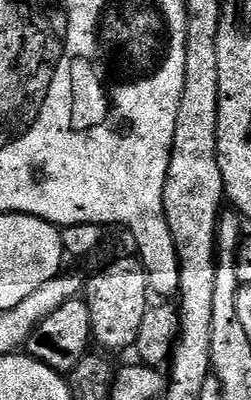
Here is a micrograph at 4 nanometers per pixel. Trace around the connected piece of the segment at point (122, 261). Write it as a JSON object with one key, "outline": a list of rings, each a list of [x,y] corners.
{"outline":[[[131,257],[114,259],[112,266],[98,271],[86,282],[86,301],[90,308],[92,336],[95,345],[101,346],[101,351],[131,351],[138,340],[138,328],[142,328],[142,316],[146,316],[150,305],[148,274],[139,257]]]}

